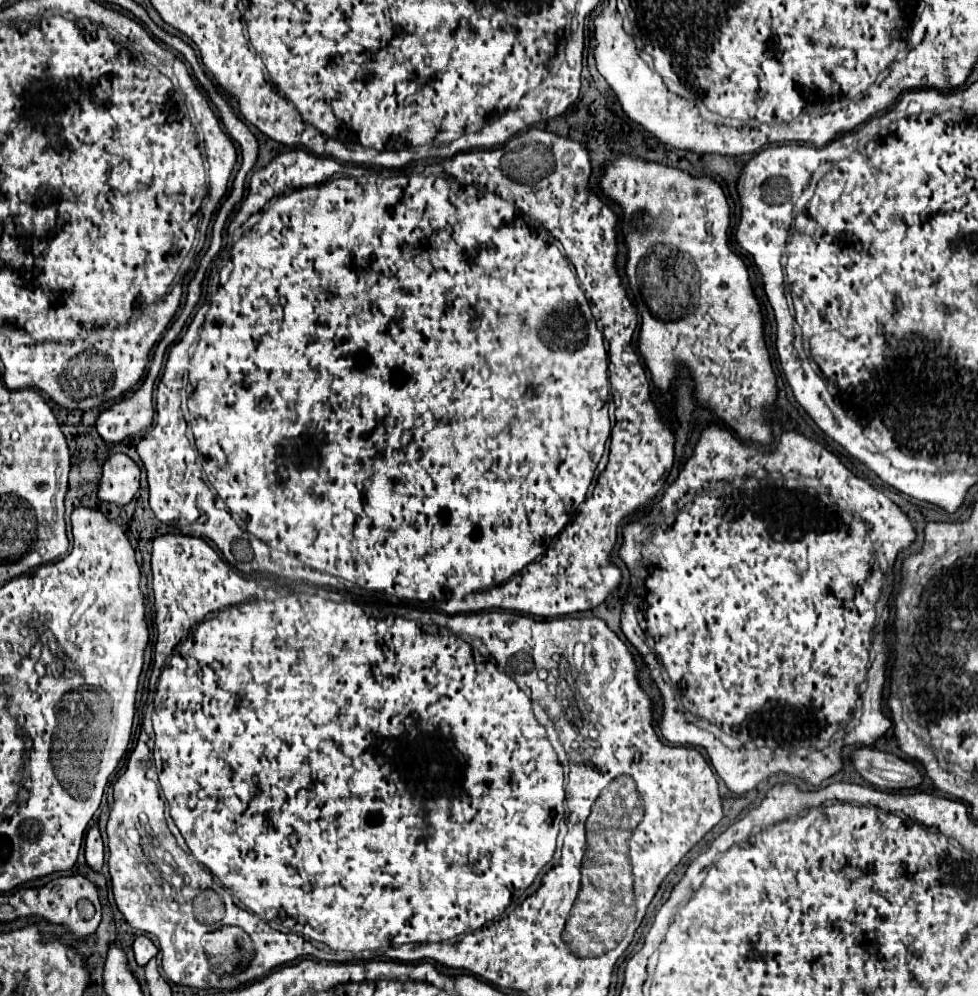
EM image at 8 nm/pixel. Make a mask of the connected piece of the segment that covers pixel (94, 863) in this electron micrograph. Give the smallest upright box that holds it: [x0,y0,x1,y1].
[85,823,103,871]

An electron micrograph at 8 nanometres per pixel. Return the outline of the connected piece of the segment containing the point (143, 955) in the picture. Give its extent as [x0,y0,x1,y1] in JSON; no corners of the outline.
[133,935,157,965]

